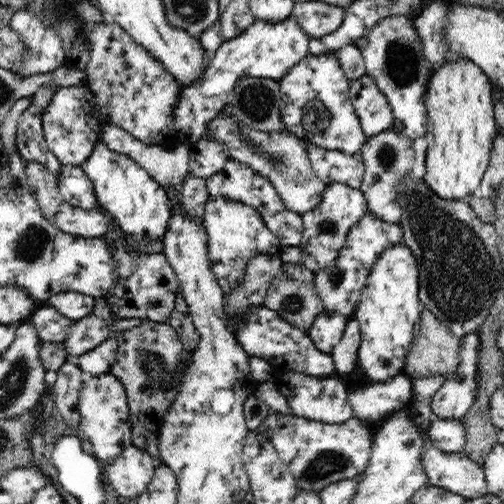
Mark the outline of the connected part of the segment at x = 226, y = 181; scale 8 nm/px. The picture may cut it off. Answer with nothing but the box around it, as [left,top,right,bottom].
[205,159,304,247]

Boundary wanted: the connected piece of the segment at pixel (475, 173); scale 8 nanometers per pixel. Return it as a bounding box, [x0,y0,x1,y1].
[422,60,497,201]

